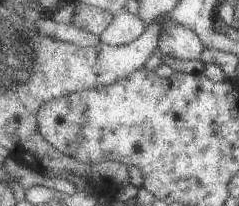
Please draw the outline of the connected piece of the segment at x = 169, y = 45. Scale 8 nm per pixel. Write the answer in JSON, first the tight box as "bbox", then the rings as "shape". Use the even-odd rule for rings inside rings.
{"bbox":[160,22,208,60],"shape":[[[167,22],[161,34],[160,52],[181,60],[201,59],[208,50],[203,38],[193,28]]]}

